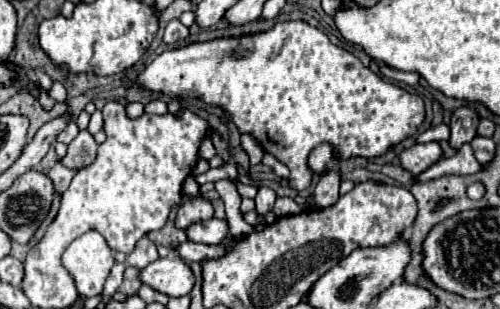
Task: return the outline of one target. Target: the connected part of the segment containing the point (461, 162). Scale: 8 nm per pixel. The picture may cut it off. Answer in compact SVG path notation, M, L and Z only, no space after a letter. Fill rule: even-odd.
M462 144L456 154L452 158L444 158L438 164L434 164L430 170L422 172L418 176L418 182L422 180L432 180L432 178L440 178L440 176L450 176L450 174L474 174L482 168L482 164L476 160L472 146L470 144Z

